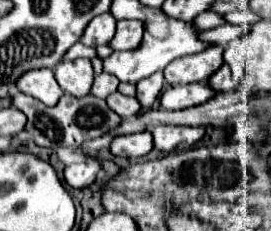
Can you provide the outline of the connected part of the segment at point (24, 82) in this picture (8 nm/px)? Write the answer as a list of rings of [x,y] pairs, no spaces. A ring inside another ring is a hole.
[[[44,69],[44,71],[28,71],[26,75],[22,75],[18,79],[18,89],[26,95],[32,95],[34,99],[46,103],[48,107],[54,107],[60,97],[64,95],[64,91],[60,89],[58,81],[54,79],[52,69]]]

